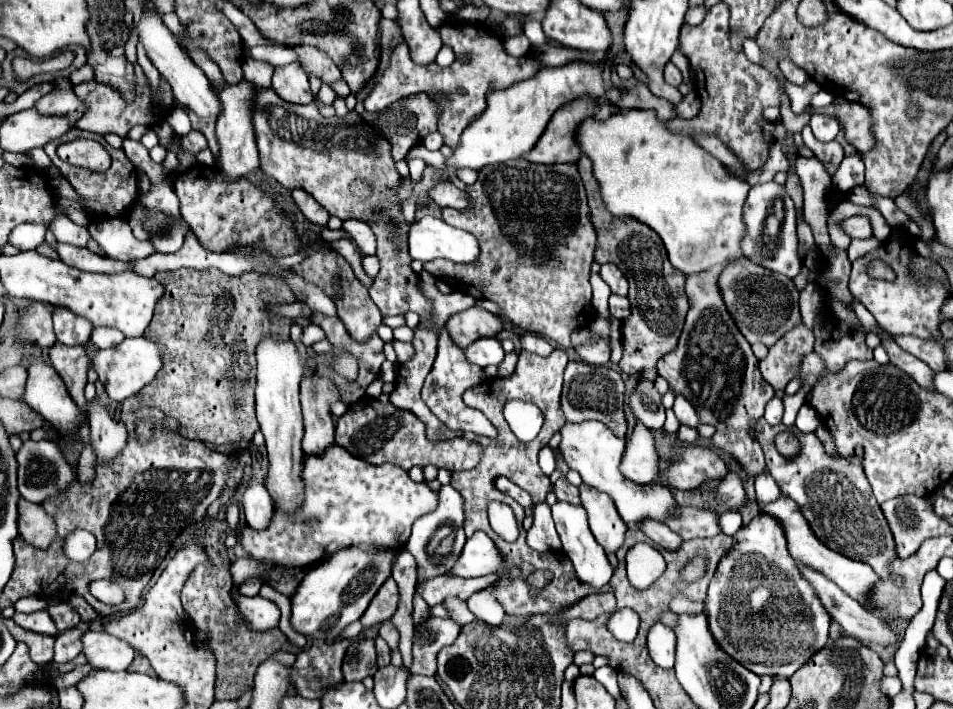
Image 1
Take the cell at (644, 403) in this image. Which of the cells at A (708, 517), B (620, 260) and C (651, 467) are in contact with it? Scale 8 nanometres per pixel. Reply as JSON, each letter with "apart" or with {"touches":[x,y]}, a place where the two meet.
{"A":"apart","B":{"touches":[646,379]},"C":{"touches":[646,426]}}

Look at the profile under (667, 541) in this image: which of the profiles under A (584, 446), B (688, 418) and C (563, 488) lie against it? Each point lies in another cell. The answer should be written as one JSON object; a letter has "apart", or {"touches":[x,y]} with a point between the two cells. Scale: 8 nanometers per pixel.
{"A":{"touches":[651,520]},"B":"apart","C":"apart"}

